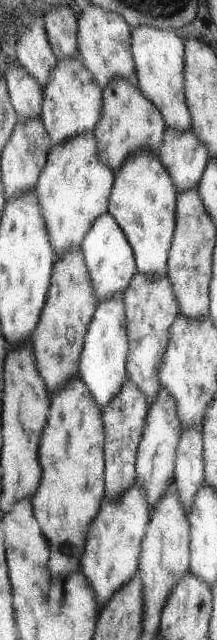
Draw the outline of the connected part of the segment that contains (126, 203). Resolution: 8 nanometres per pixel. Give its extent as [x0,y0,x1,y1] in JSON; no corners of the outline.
[108,151,178,275]

